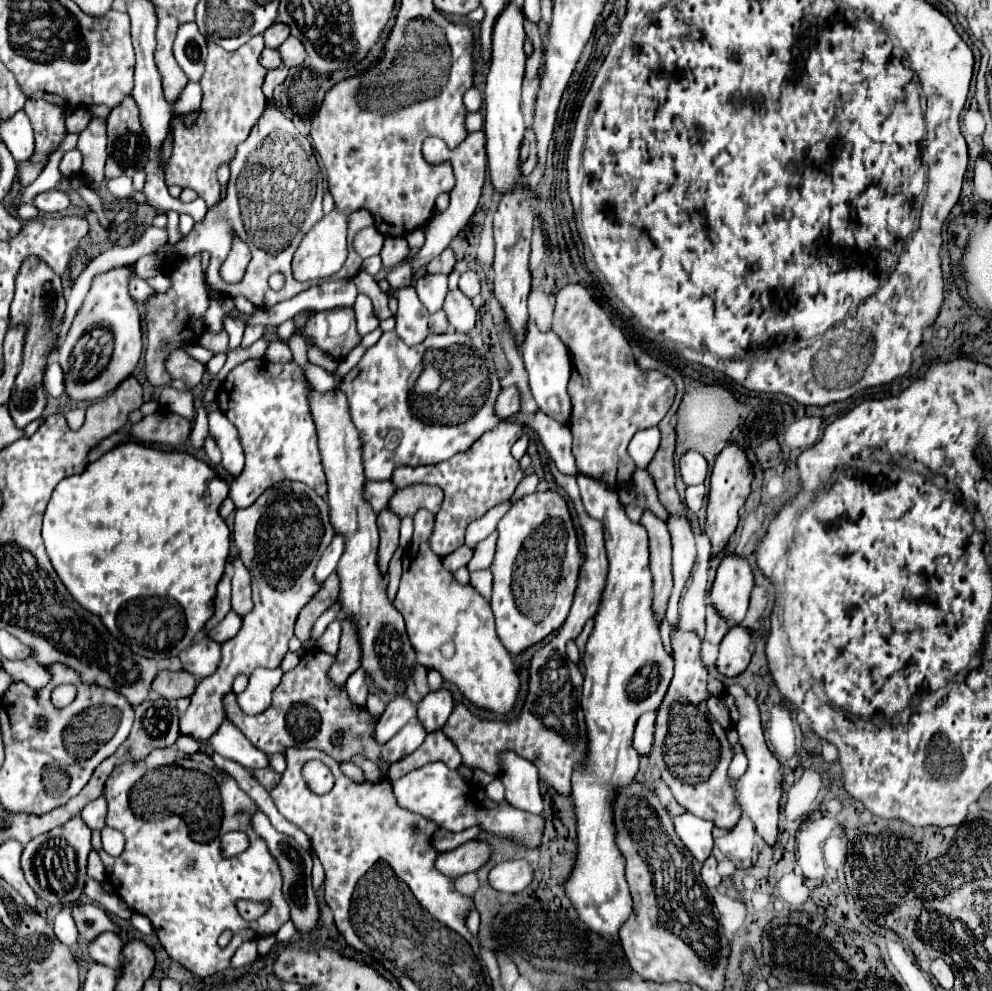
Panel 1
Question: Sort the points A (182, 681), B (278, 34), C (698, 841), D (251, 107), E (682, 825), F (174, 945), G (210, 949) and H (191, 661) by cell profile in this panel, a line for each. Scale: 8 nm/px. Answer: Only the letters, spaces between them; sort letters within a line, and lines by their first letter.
A
B
C E
D
F G
H

